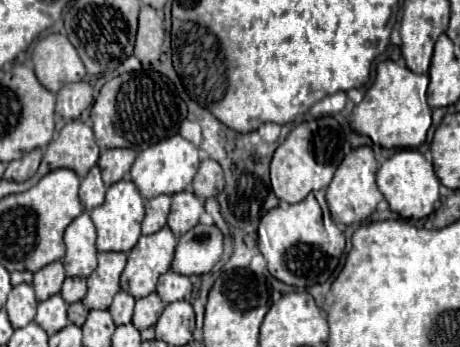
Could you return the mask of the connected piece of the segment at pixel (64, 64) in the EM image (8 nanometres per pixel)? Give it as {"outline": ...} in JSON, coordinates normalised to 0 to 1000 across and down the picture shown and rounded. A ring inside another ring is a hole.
{"outline":[[[109,95],[91,107],[70,153],[70,182],[83,233],[113,268],[126,268],[135,245],[178,233],[187,216],[161,130],[143,101]]]}

